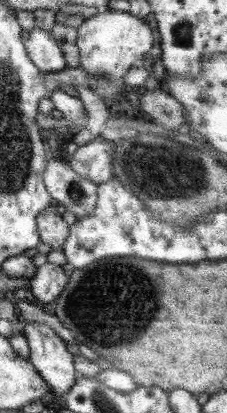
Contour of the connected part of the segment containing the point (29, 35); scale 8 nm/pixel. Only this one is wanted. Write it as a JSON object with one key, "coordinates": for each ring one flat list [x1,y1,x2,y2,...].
{"coordinates":[[34,27,32,30,23,30,22,38,31,61,43,72,52,73,68,67,63,50,51,32]]}

